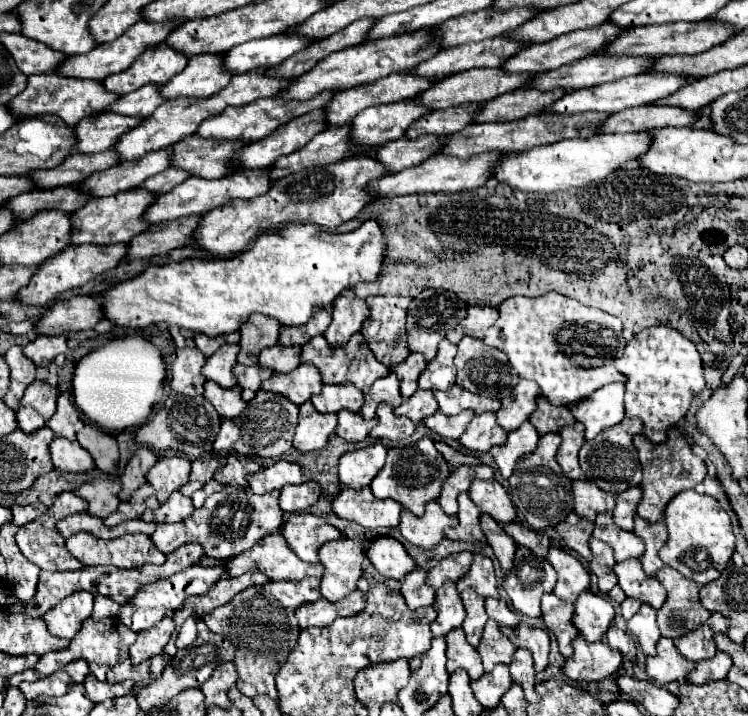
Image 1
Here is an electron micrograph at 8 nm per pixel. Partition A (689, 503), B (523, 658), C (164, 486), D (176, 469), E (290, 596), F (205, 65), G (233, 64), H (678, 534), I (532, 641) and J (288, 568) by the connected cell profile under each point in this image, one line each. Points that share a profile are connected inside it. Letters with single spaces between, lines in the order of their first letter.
A H
B
C D
E
F
G
I
J

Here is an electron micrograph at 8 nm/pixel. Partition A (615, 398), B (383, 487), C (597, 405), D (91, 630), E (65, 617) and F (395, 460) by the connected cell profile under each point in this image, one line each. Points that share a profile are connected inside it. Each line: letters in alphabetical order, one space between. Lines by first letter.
A C
B F
D
E

